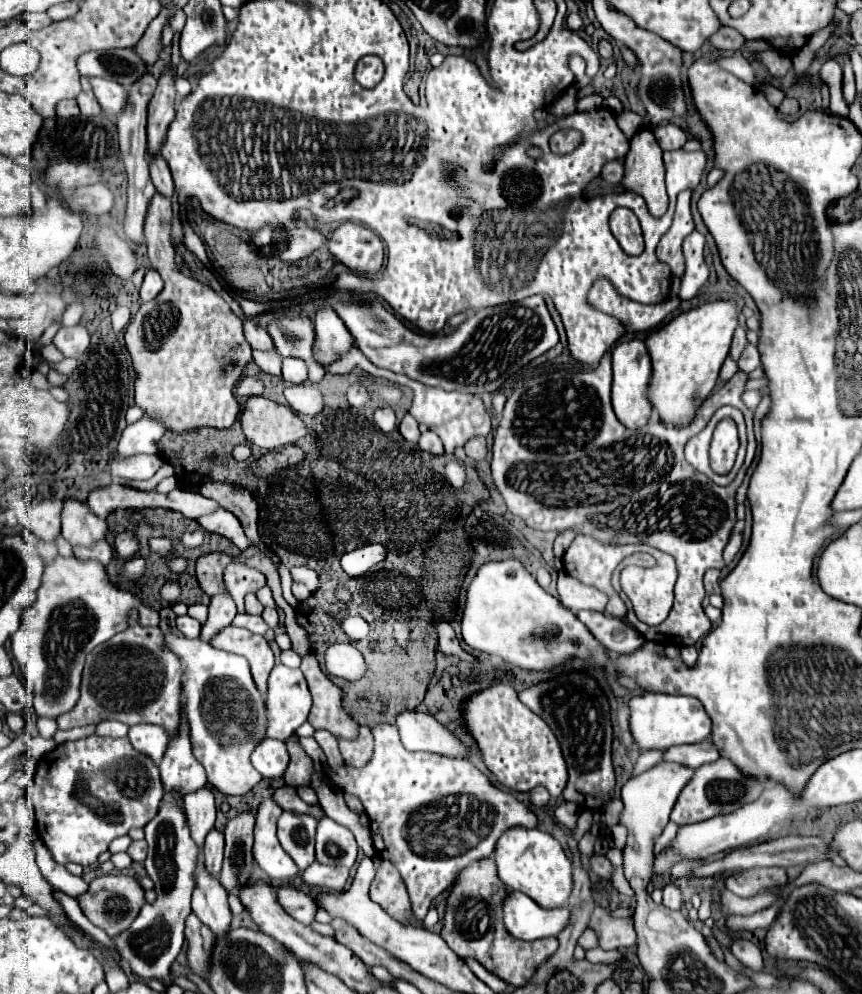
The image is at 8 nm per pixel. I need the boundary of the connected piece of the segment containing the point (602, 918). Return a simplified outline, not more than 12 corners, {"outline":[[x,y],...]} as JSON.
{"outline":[[597,906],[589,928],[599,932],[599,946],[615,950],[635,946],[631,920],[609,916]]}

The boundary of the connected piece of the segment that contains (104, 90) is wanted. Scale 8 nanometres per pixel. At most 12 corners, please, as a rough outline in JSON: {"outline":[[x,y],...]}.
{"outline":[[91,76],[103,112],[117,116],[127,90],[117,82]]}

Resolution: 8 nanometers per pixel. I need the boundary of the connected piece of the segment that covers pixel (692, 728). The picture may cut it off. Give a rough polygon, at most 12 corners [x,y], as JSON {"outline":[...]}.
{"outline":[[693,696],[629,700],[639,750],[707,740],[711,720]]}

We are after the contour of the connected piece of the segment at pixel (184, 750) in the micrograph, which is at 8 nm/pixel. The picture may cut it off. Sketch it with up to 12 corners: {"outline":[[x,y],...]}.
{"outline":[[185,702],[181,726],[159,762],[165,790],[187,794],[207,784],[191,752]]}

